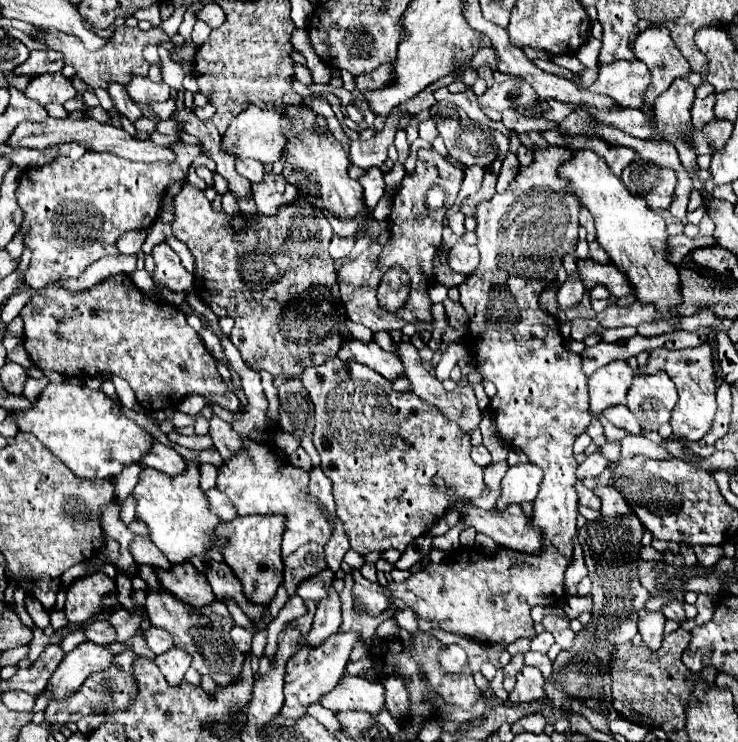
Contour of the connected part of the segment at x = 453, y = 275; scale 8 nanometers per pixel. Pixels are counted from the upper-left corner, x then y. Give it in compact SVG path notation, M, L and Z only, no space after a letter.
M437 257L435 259L435 279L447 287L453 287L460 285L467 278L466 274L454 272L445 257Z

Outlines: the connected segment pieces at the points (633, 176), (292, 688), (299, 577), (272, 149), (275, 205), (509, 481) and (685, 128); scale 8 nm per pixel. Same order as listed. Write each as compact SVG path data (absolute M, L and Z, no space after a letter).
M635 159L625 167L621 181L633 195L643 197L653 211L665 211L673 203L677 183L673 169L659 167L651 161Z
M335 633L319 647L303 647L299 649L285 665L285 705L281 709L283 717L299 719L307 713L307 707L319 699L319 695L331 691L335 683L339 683L345 665L349 661L349 653L353 645L359 641L357 633Z
M305 543L295 553L287 555L285 559L285 575L283 575L283 587L289 595L295 593L295 587L319 571L327 569L327 561L323 555L323 549L317 543Z
M249 105L245 111L241 111L233 119L233 123L223 133L221 149L227 151L235 159L255 159L255 161L263 163L265 167L273 165L281 157L283 145L287 143L287 137L281 131L281 121L283 121L283 115L279 115L279 111L259 109L255 105Z
M267 173L261 183L253 185L253 199L261 215L275 217L281 207L297 203L299 191L289 181L285 181L283 175Z
M519 463L509 467L507 475L503 477L503 491L496 508L502 511L512 503L535 501L541 479L543 479L543 471L533 463Z
M675 79L675 83L671 83L671 87L659 95L659 99L655 101L653 105L653 111L655 111L655 123L663 135L665 141L669 141L671 145L675 145L679 157L681 157L681 163L685 169L693 169L693 187L701 193L705 189L705 181L709 179L709 171L705 169L699 169L697 167L697 153L695 153L695 147L691 143L691 137L693 137L693 125L691 125L691 105L695 101L695 87L683 79Z

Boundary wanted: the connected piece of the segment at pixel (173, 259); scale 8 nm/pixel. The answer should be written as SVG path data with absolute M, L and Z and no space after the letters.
M159 243L153 249L153 257L157 263L155 279L171 291L187 291L193 289L193 275L181 267L179 257L167 243Z

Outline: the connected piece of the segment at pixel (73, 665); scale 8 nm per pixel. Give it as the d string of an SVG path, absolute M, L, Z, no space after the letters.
M91 641L77 645L71 653L65 655L63 663L51 675L45 693L49 693L51 699L63 699L75 693L91 673L107 669L111 665L111 659L113 653L103 645Z

